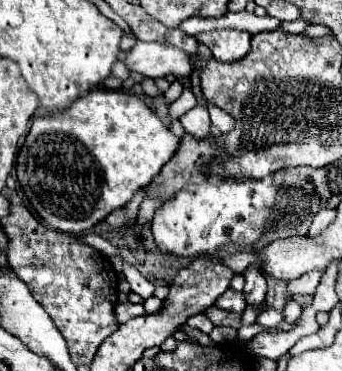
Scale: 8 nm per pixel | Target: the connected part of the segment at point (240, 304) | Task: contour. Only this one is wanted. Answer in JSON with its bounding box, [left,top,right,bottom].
[214,289,246,313]

